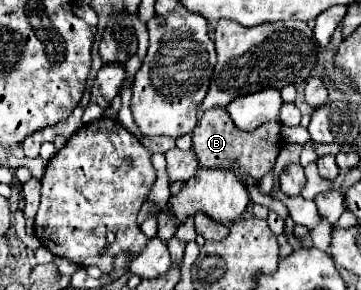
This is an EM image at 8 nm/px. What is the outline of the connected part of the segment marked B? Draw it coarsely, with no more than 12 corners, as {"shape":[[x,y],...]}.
{"shape":[[225,108],[195,126],[205,168],[261,180],[281,150],[279,122],[239,130]]}

